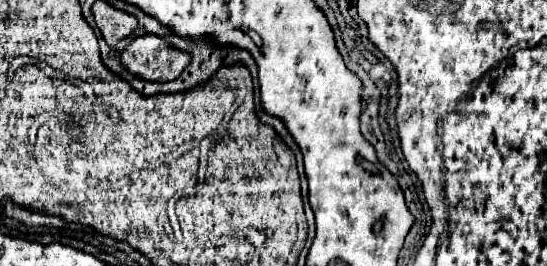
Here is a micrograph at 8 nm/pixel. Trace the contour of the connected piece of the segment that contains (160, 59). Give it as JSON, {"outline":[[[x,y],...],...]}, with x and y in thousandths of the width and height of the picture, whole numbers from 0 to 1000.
{"outline":[[[263,128],[249,143],[227,195],[223,241],[263,301],[303,308],[329,286],[351,211],[318,180],[285,128]]]}

